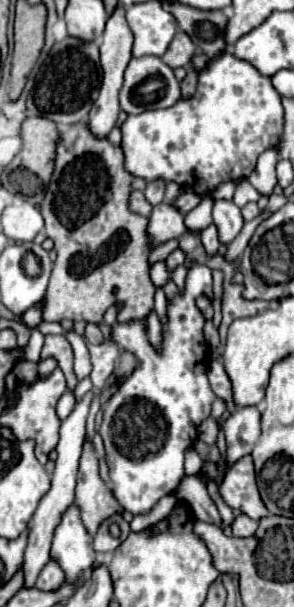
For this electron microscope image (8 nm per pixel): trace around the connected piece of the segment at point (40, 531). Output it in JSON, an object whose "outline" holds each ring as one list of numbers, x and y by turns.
{"outline":[[88,392,82,402,76,404,74,412,62,422,60,426,60,442,56,446,58,458,56,458,56,468,52,472,52,488,46,492,46,496,40,500,38,510,32,516,32,526,30,526,30,536,28,536,28,546,22,562,22,574,24,574,24,586,22,588,34,588,34,582,42,568,50,560,50,544,52,544,52,532,58,526,58,520,62,512,74,502,74,488,76,488,76,476,78,476,78,460,82,454,82,440,86,436,86,416,88,416,88,406,92,400,92,392]]}

